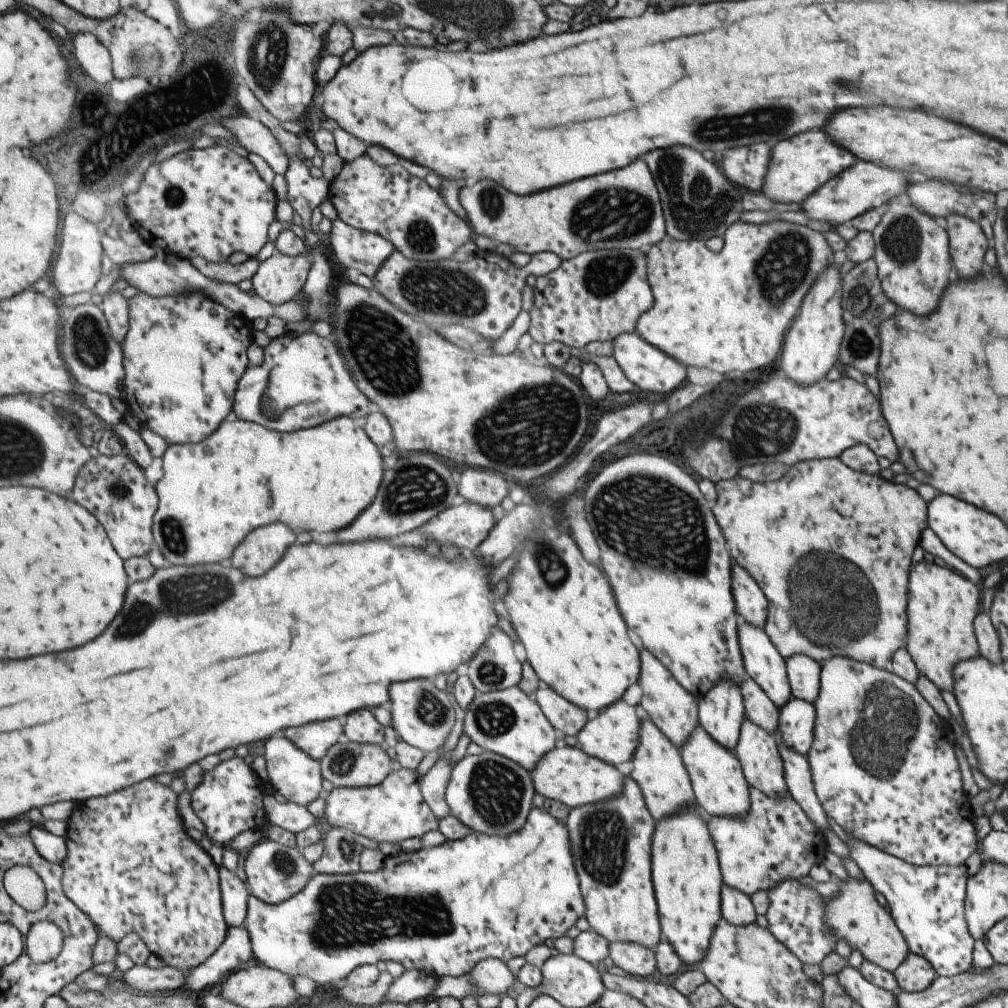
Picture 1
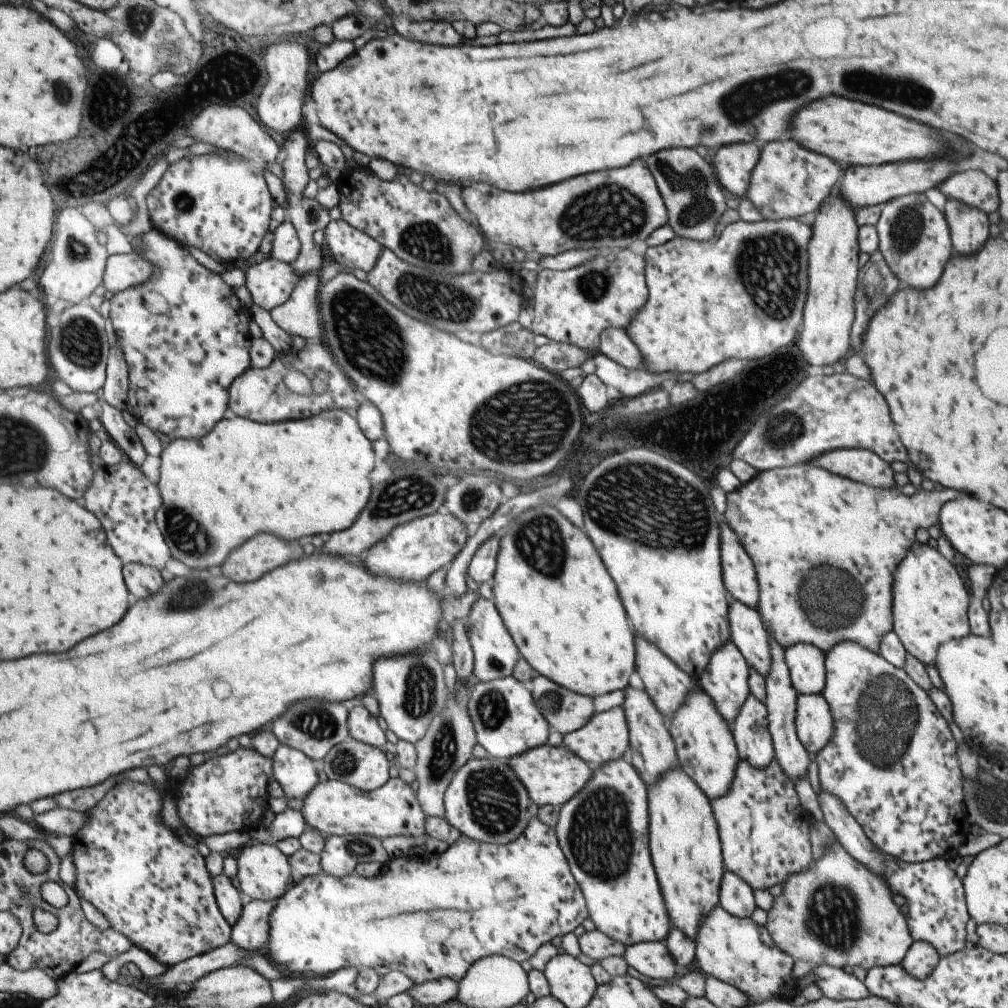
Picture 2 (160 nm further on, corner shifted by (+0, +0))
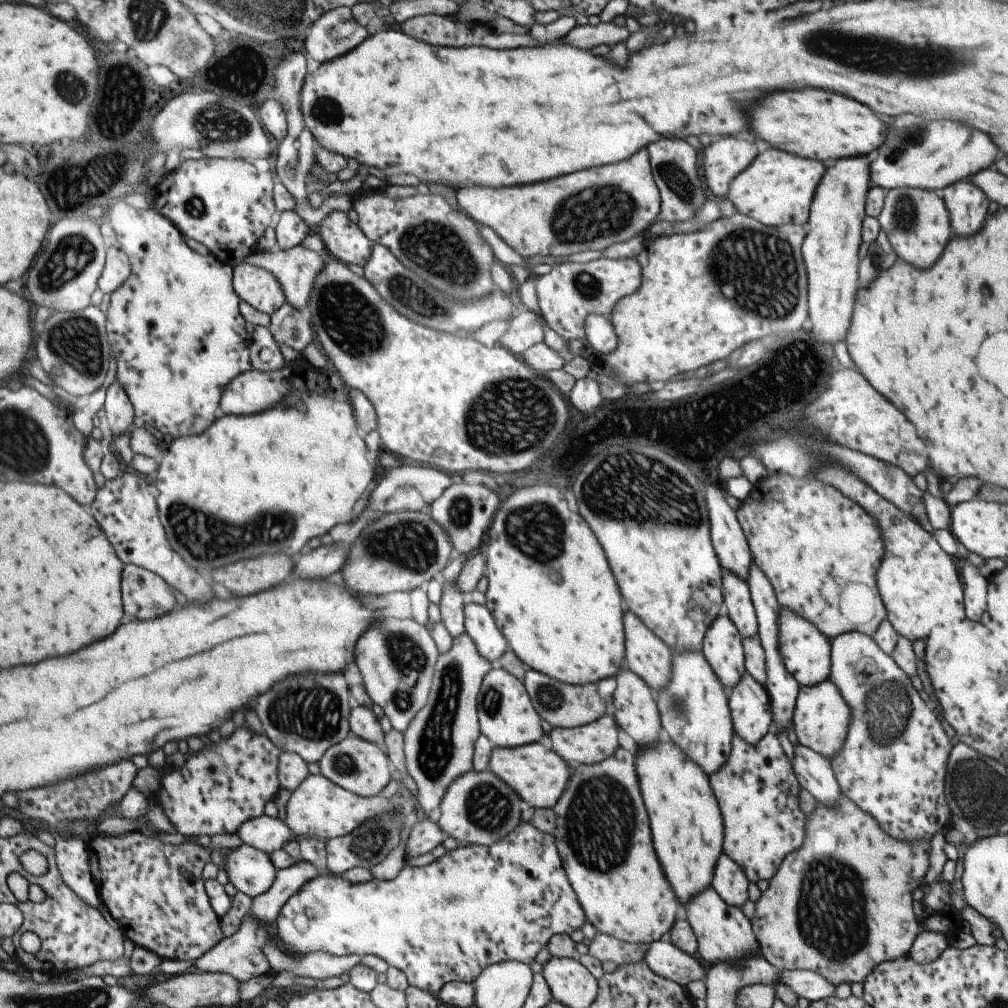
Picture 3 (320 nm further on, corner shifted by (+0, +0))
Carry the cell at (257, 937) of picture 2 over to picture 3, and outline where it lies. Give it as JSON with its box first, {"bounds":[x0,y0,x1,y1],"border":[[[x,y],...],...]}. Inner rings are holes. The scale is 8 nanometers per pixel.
{"bounds":[249,860,321,923],"border":[[[298,860],[289,868],[278,869],[274,885],[266,893],[254,897],[249,915],[262,923],[275,923],[287,901],[310,880],[320,877],[321,870],[312,862]]]}

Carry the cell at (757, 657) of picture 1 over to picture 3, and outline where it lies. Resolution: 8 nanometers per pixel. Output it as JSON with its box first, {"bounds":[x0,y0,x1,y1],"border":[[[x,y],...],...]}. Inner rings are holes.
{"bounds":[722,568,758,638],"border":[[[722,568],[722,611],[731,619],[741,638],[754,637],[758,626],[747,583]]]}

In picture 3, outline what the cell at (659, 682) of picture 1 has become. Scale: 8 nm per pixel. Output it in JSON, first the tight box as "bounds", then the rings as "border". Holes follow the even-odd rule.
{"bounds":[625,610,671,689],"border":[[[629,610],[625,626],[627,668],[650,684],[651,689],[665,689],[671,682],[670,647]]]}

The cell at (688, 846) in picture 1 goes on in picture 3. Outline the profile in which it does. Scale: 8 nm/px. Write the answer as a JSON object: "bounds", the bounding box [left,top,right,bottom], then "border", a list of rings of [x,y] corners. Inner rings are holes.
{"bounds":[634,741,723,904],"border":[[[673,741],[651,745],[651,748],[639,749],[634,754],[639,754],[639,778],[643,778],[643,804],[649,816],[651,840],[657,860],[678,901],[685,904],[694,894],[699,894],[710,886],[715,861],[722,853],[723,827],[716,798],[713,796],[708,776]]]}

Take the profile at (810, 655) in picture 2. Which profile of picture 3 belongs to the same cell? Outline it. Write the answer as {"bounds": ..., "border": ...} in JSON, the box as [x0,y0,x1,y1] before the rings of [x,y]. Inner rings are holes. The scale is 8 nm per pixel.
{"bounds":[776,604,830,687],"border":[[[778,604],[776,639],[781,662],[799,686],[810,687],[827,680],[830,673],[830,640],[815,625]]]}

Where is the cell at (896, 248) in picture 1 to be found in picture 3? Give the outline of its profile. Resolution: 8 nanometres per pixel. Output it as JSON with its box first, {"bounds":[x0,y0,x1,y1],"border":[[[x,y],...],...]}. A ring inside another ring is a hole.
{"bounds":[876,187,951,270],"border":[[[909,187],[886,190],[882,209],[876,219],[897,258],[921,270],[929,268],[931,262],[939,258],[951,236],[947,209],[932,190]]]}

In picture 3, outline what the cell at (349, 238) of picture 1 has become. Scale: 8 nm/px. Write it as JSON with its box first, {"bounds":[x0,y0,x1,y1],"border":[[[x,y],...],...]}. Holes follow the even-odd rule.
{"bounds":[317,210,374,267],"border":[[[332,210],[322,220],[317,232],[328,252],[347,265],[364,267],[370,261],[374,242],[347,216],[347,212]]]}

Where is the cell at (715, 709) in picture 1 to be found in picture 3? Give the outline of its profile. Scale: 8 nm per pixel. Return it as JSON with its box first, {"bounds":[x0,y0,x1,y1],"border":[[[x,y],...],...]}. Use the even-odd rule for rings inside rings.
{"bounds":[702,611,745,692],"border":[[[723,611],[710,622],[702,638],[703,656],[725,692],[735,686],[745,671],[741,639],[739,631]]]}

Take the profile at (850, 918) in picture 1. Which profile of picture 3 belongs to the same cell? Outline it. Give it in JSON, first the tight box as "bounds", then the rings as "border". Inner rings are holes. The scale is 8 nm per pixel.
{"bounds":[750,792,929,987],"border":[[[840,792],[836,803],[832,807],[817,803],[815,808],[804,818],[804,835],[802,845],[797,850],[787,853],[776,873],[768,880],[768,886],[759,893],[759,898],[754,902],[754,914],[750,919],[760,953],[763,958],[779,971],[804,970],[817,973],[829,984],[835,987],[842,982],[847,984],[862,983],[863,979],[877,966],[885,961],[893,961],[897,957],[906,955],[916,937],[919,920],[913,916],[911,909],[911,892],[923,882],[923,876],[928,871],[929,841],[899,840],[889,836],[880,829],[869,813],[856,807],[843,793]]]}

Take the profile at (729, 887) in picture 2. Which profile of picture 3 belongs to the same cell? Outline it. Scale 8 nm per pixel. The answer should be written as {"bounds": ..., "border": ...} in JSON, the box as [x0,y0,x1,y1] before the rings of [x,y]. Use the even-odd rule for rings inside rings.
{"bounds":[710,853,748,907],"border":[[[725,853],[714,864],[710,887],[726,905],[739,907],[747,900],[748,880],[743,871]]]}

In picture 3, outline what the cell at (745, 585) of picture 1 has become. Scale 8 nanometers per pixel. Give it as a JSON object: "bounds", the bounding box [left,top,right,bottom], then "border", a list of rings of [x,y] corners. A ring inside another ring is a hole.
{"bounds":[704,484,751,582],"border":[[[720,484],[704,485],[704,501],[708,516],[708,529],[710,541],[717,556],[719,564],[723,569],[729,569],[730,573],[739,576],[746,582],[747,569],[750,565],[751,553],[748,547],[748,541],[743,534],[740,524],[734,511],[725,501],[726,493]]]}

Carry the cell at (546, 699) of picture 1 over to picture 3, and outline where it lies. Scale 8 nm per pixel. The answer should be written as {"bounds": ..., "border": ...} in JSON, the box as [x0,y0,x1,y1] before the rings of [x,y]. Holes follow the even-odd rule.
{"bounds":[523,668,608,729],"border":[[[531,668],[526,672],[526,677],[523,681],[526,683],[531,700],[534,702],[538,713],[552,727],[566,729],[582,727],[599,720],[608,712],[607,703],[603,702],[596,682],[579,685],[569,684]]]}

